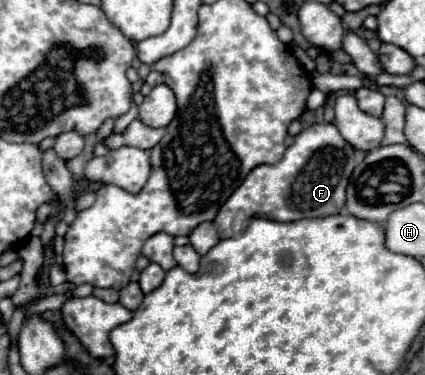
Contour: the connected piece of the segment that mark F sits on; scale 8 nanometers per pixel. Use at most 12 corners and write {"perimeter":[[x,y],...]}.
{"perimeter":[[334,125],[306,127],[256,167],[216,215],[330,217],[346,205],[356,151]]}

